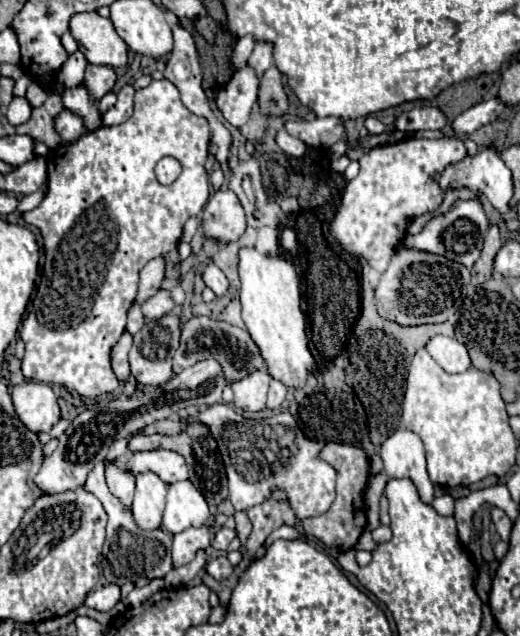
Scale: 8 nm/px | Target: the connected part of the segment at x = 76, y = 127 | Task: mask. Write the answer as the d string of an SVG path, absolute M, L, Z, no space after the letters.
M62 110L56 118L56 132L62 136L62 142L72 142L72 138L80 138L80 134L86 134L84 124L74 114L68 114L68 110Z

